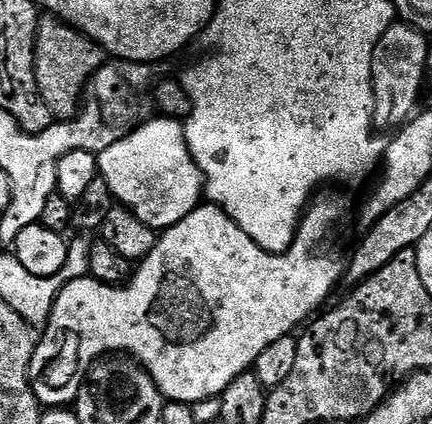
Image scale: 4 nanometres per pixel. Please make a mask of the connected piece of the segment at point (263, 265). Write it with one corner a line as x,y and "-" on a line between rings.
316,200
304,212
303,220
299,222
299,228
295,235
295,242
284,254
265,251
256,241
249,239
249,235
245,235
245,231
241,231
241,227
226,211
219,208
218,205
203,203
189,215
185,215
185,219
181,219
181,223
177,223
171,229
162,230
161,236
155,242
153,251
138,262
133,276
126,283
107,285
103,281
95,280
90,275
69,283
57,295
51,318
48,319
45,326
47,334
44,337
42,334
38,338
35,354
31,360
31,380
35,387
35,398
39,400
40,406
67,407
78,402
79,393
83,389
83,384
87,381
87,375
91,372
92,365
108,355
126,355
138,361
146,369
147,374
155,380
157,387
163,392
167,401
182,401
184,403
199,401
198,403
203,403
208,399
218,398
229,387
229,383
233,383
233,379
237,379
254,366
257,355
261,355
261,351
265,351
265,347
269,347
269,343
277,343
277,339
292,336
308,318
318,314
328,304
328,302
326,303
327,296
334,291
339,277
341,281
344,276
344,262
342,260
339,262
335,257
326,257
319,250
326,243
331,228
339,221
339,205
335,201
318,201

